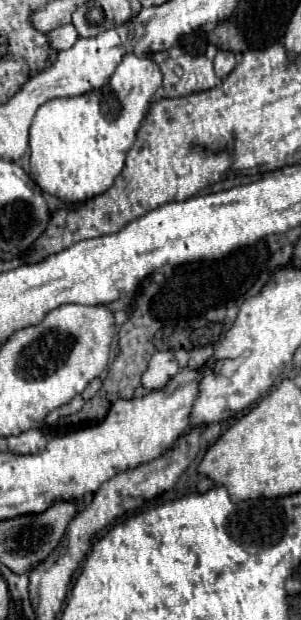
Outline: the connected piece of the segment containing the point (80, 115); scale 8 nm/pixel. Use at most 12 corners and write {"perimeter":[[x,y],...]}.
{"perimeter":[[129,53],[105,87],[43,103],[31,177],[105,193],[163,75]]}

